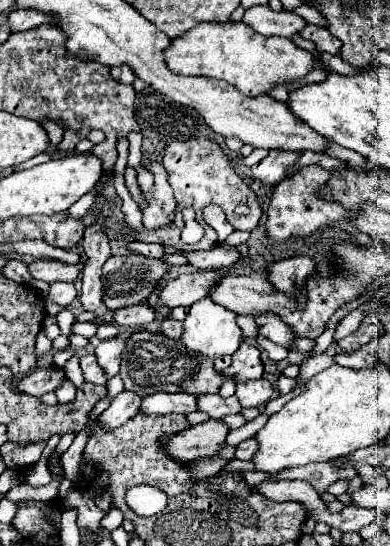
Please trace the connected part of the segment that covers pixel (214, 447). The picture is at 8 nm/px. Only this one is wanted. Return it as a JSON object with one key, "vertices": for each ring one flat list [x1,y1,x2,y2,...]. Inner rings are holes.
{"vertices":[[209,420,197,426,191,426,181,436,171,436,163,440,163,450,183,462,191,462,201,456,217,456,225,446,225,438,229,434,229,426,223,420]]}

